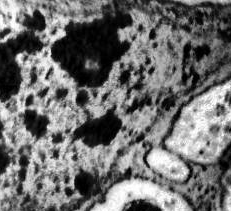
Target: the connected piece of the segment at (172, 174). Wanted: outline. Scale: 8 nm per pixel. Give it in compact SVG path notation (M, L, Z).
M163 146L151 148L147 154L147 166L169 182L185 182L191 176L191 168L181 156L169 152Z

